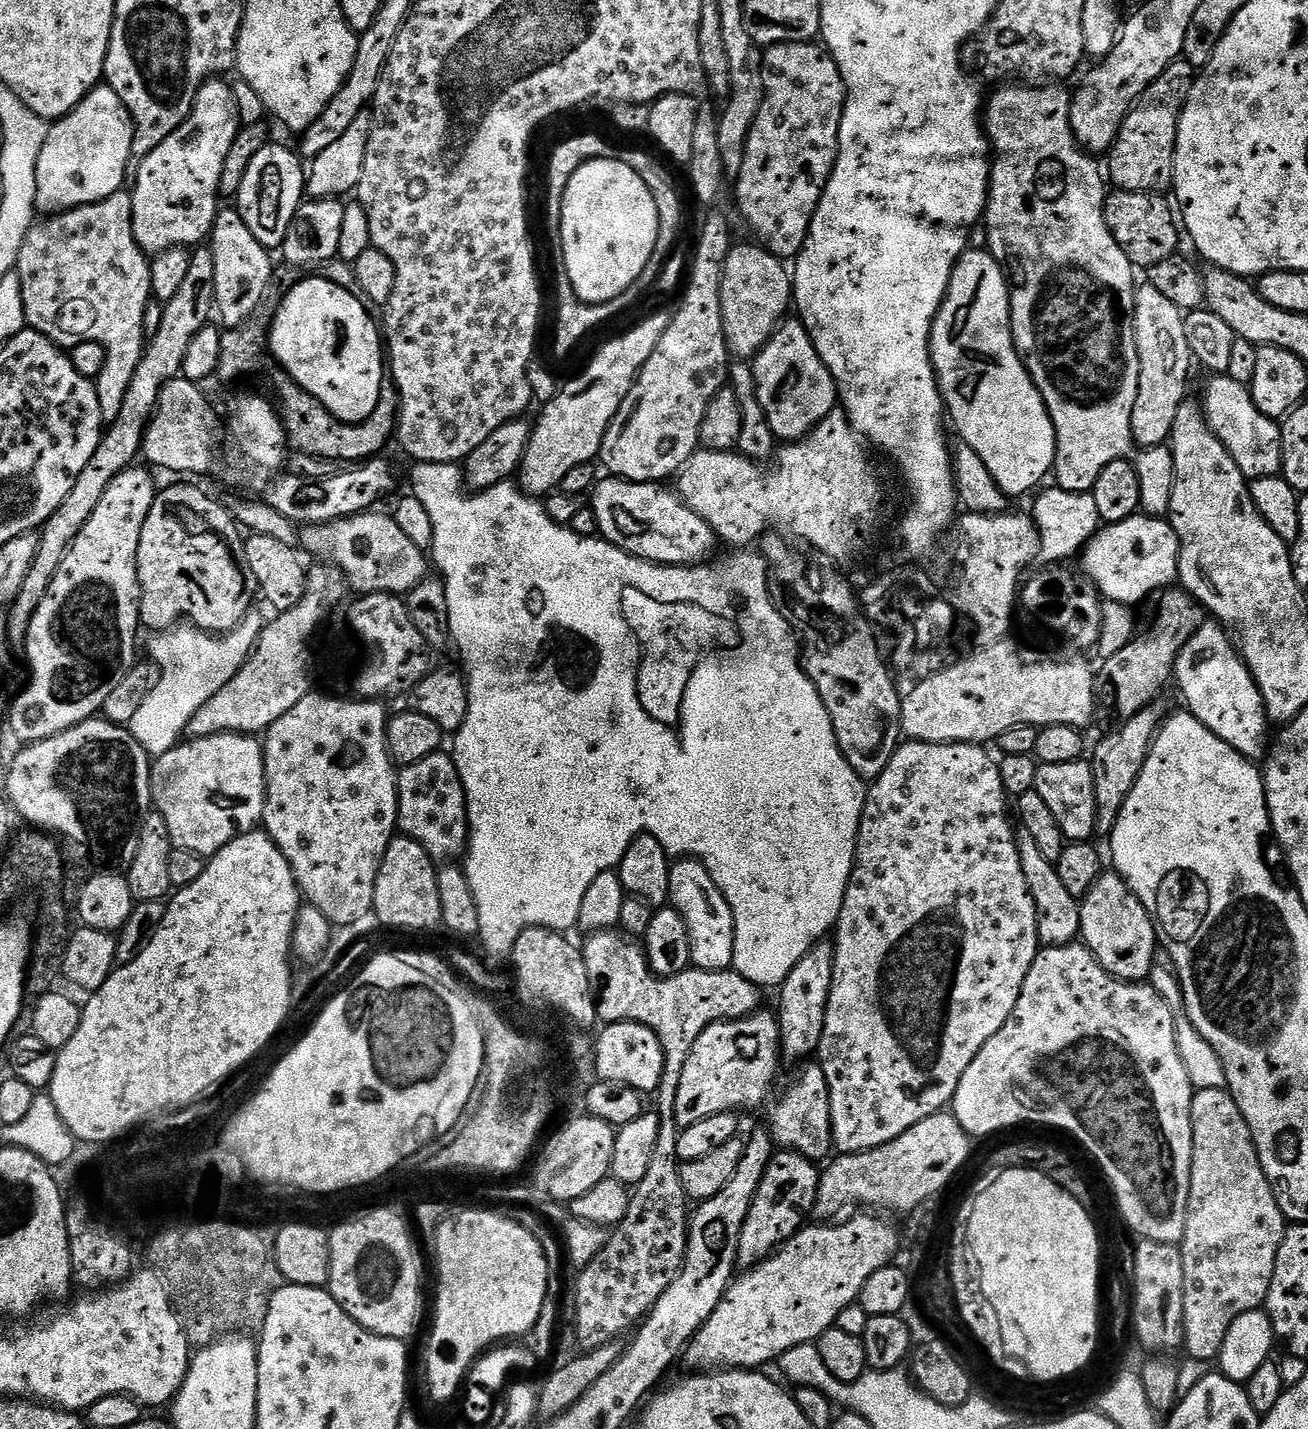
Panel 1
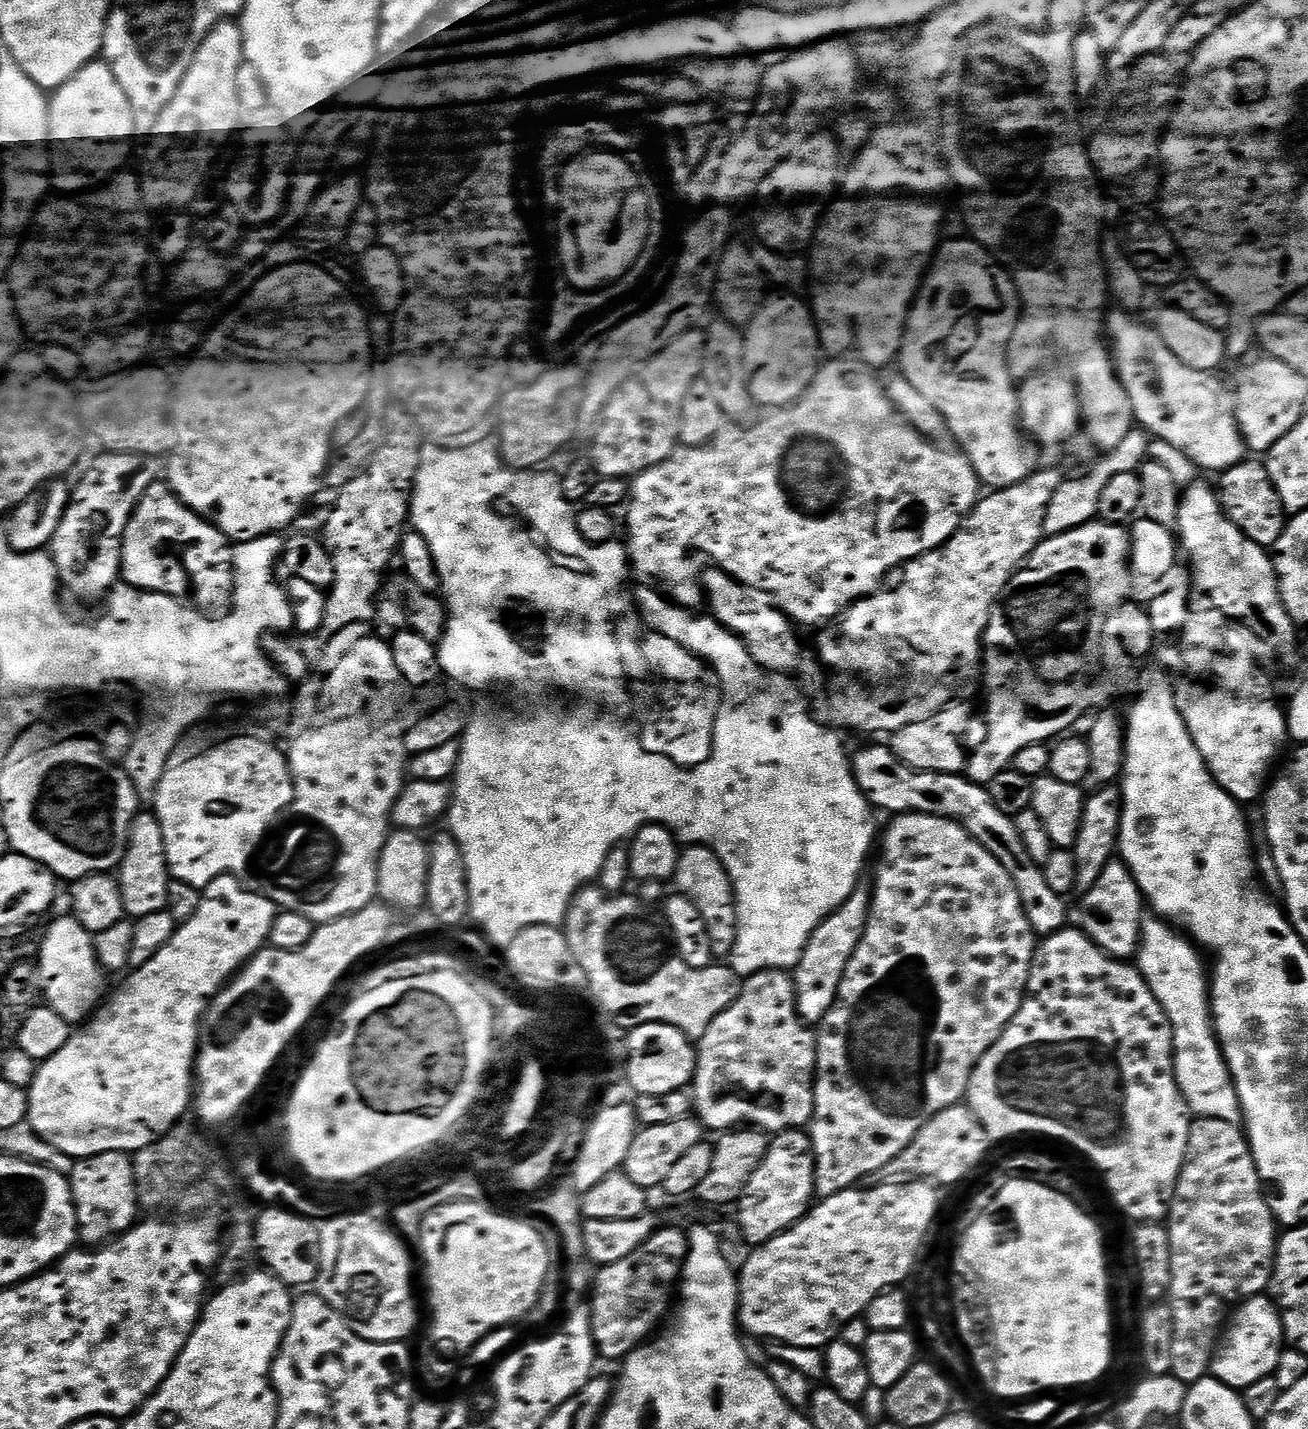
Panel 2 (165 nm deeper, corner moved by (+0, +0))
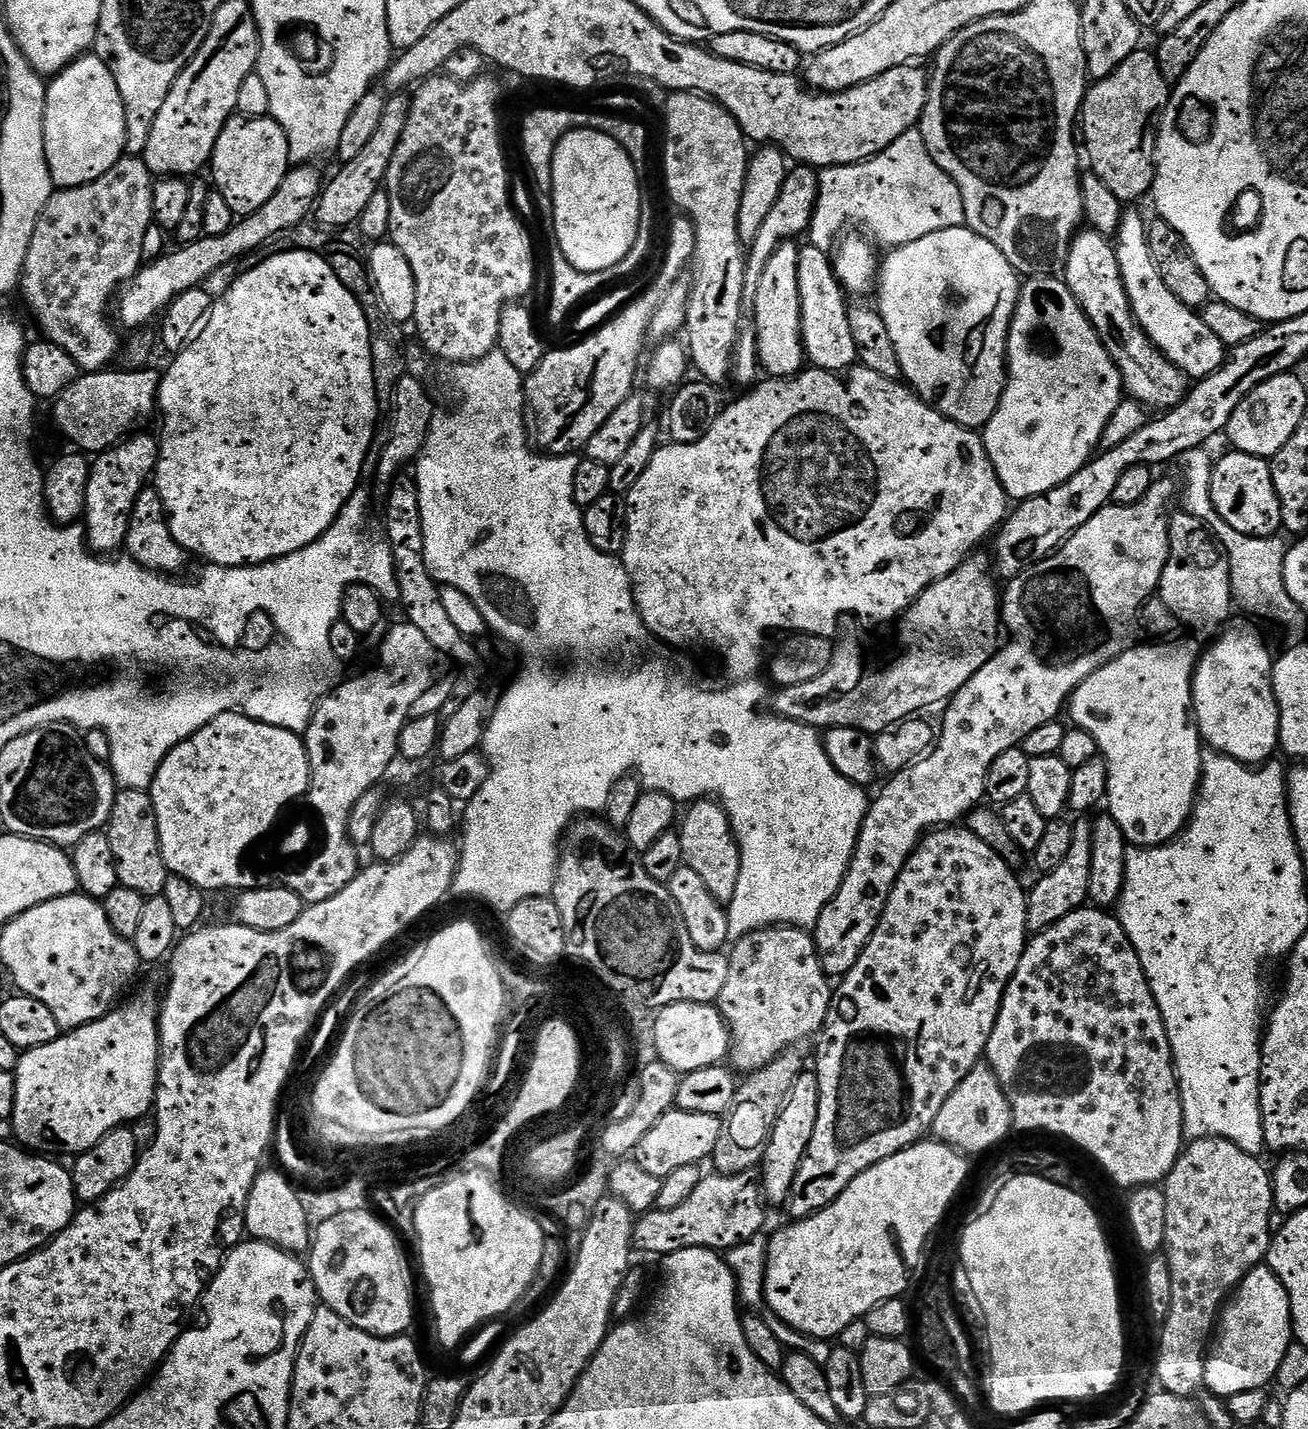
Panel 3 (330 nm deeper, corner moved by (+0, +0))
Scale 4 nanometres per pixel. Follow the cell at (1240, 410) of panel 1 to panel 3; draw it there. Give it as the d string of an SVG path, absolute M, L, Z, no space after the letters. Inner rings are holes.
M1091 230L1077 232L1062 269L1062 279L1118 366L1125 393L1149 410L1167 410L1181 404L1190 387L1189 377L1171 364L1138 326L1122 282L1122 270L1118 270L1115 243Z

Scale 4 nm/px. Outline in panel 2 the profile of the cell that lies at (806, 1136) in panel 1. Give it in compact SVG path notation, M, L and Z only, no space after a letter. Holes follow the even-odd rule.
M761 968L743 981L742 991L728 1008L722 1010L714 1022L706 1030L706 1034L698 1042L696 1048L696 1072L692 1075L690 1095L694 1105L695 1115L705 1129L735 1130L741 1126L759 1128L761 1132L775 1134L787 1132L790 1128L803 1129L811 1125L814 1114L814 1084L816 1082L816 1038L817 1033L804 1023L796 1005L796 981L783 968Z

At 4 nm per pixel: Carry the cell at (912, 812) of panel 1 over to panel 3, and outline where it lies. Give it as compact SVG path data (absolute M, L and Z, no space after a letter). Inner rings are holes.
M945 826L929 832L912 852L894 882L894 890L890 890L890 898L882 910L882 918L870 942L866 942L866 950L862 950L858 962L854 962L852 969L835 985L828 1017L815 1041L817 1044L814 1071L818 1078L818 1122L814 1126L814 1138L810 1138L810 1146L802 1158L802 1166L798 1166L798 1178L794 1178L794 1186L790 1190L790 1198L786 1205L786 1211L792 1220L804 1220L807 1216L822 1211L838 1198L838 1194L842 1194L842 1190L846 1190L846 1186L850 1186L850 1182L854 1182L854 1178L858 1178L858 1174L898 1154L903 1148L917 1143L936 1121L938 1110L942 1110L942 1102L946 1102L946 1098L954 1094L962 1078L966 1078L966 1074L970 1074L970 1070L974 1070L977 1064L981 1063L988 1050L994 1022L1000 1013L1004 992L1014 970L1018 970L1024 946L1030 939L1026 922L1028 897L1026 888L1020 885L1016 875L1004 857L999 856L989 844L982 842L982 838L978 838L964 826Z

